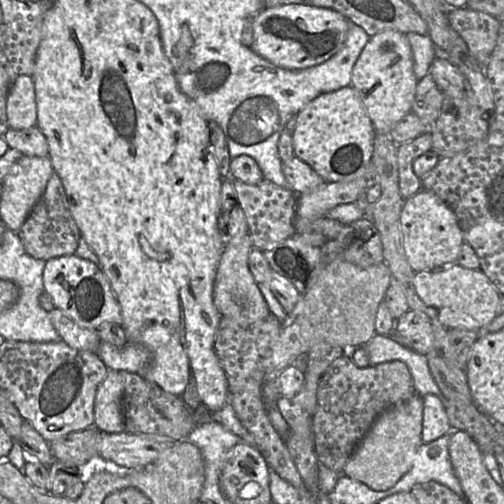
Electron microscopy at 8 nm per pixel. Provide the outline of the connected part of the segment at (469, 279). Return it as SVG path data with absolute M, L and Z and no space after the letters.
M457 263L448 267L415 272L414 286L419 298L436 311L447 329L462 328L481 332L499 314L501 294L480 269L464 268Z

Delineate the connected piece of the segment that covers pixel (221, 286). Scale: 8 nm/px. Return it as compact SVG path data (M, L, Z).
M249 233L234 238L225 245L213 285L213 302L222 318L228 318L230 322L235 322L240 327L249 327L265 320L270 315L262 293L249 270L248 256L252 249Z

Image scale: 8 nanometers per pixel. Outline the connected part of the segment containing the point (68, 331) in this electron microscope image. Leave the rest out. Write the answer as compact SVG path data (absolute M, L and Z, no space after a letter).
M56 307L48 314L55 330L66 344L77 350L97 353L102 342L97 330L80 327Z

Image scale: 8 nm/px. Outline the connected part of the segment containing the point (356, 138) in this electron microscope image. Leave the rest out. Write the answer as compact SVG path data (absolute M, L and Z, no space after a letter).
M346 86L319 95L297 113L292 133L294 156L311 166L325 182L351 181L363 175L371 177L375 134L358 92Z

